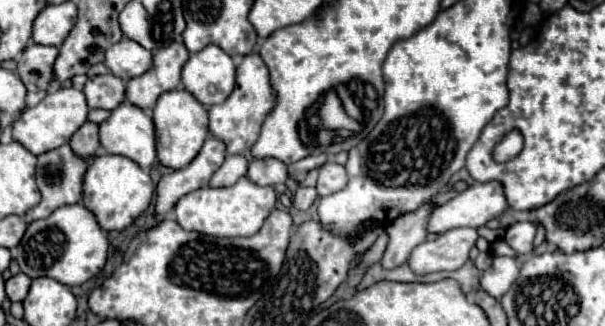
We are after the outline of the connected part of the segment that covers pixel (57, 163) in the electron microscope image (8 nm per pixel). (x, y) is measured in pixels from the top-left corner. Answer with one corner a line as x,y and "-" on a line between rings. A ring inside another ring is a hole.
61,145
53,151
41,153
37,163
37,187
41,191
41,203
37,207
33,207
31,211
27,211
25,219
27,223
37,221
37,219
45,219
49,217
49,213
53,213
55,209
59,209
61,205
73,205
73,203
81,203
81,185
83,185
83,175
91,163
91,159
79,157
71,151
69,145

